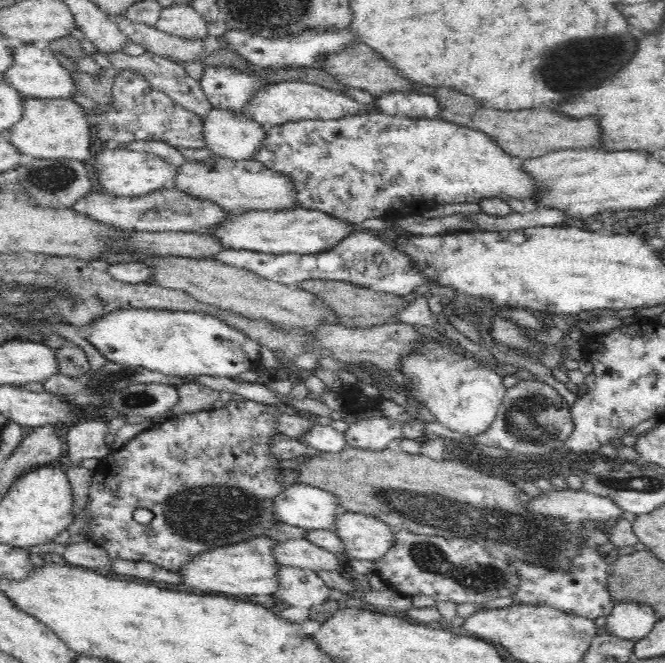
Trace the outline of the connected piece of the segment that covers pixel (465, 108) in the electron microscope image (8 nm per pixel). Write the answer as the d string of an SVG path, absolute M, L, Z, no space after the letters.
M436 88L432 97L438 103L436 118L486 134L504 154L519 160L542 157L558 150L598 146L598 142L600 142L598 124L592 118L584 118L574 124L574 120L558 116L556 112L546 110L546 108L542 112L536 109L506 110L506 112L487 109L480 106L478 102L474 102L474 98L454 92L454 90L448 90L448 88Z

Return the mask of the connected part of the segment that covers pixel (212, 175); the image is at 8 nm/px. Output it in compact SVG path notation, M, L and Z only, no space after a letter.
M214 155L204 162L186 162L178 167L172 182L175 190L202 202L212 202L225 213L244 210L284 210L294 208L295 189L291 180L267 170L252 159L232 161Z

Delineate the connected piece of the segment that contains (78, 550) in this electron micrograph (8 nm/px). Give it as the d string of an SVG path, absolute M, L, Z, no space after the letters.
M92 540L70 545L63 552L63 556L71 565L103 573L110 570L114 560L108 550L97 545Z

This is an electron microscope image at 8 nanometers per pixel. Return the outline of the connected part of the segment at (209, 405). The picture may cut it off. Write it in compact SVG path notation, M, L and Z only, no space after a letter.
M188 383L177 389L182 400L180 400L180 404L173 410L175 415L213 411L214 404L220 401L220 391L208 388L207 386Z

